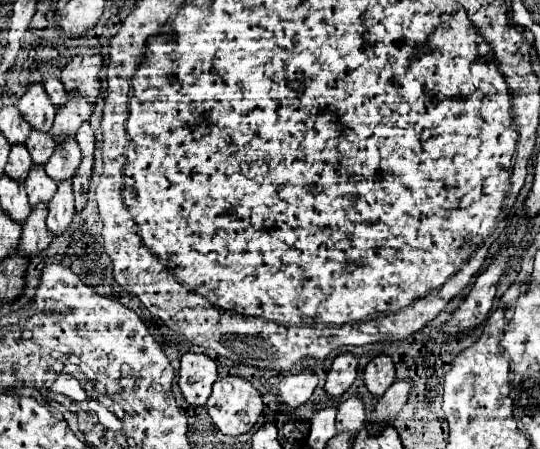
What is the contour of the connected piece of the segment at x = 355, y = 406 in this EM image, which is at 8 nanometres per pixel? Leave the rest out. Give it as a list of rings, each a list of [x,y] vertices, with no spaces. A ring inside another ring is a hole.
[[[351,395],[347,401],[339,403],[337,411],[337,431],[349,431],[357,433],[365,425],[365,403],[363,397]]]

